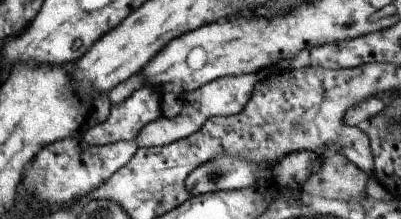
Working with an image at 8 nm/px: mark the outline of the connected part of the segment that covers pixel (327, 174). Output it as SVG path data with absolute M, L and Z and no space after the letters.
M334 153L323 158L319 171L308 177L302 188L305 193L323 199L359 201L361 194L365 195L365 183L369 178L343 155Z

